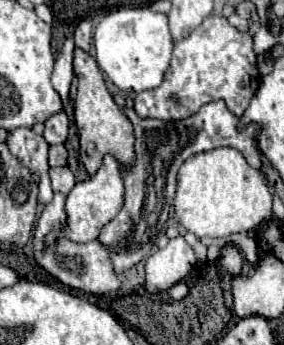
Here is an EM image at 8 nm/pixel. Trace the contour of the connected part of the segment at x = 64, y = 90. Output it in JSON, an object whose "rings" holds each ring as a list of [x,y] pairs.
{"rings":[[[71,35],[66,39],[63,44],[63,51],[61,55],[55,59],[55,71],[53,71],[53,87],[55,91],[61,95],[63,103],[67,103],[67,97],[69,97],[69,87],[71,87],[71,79],[73,79],[73,51],[75,48],[74,36]]]}

